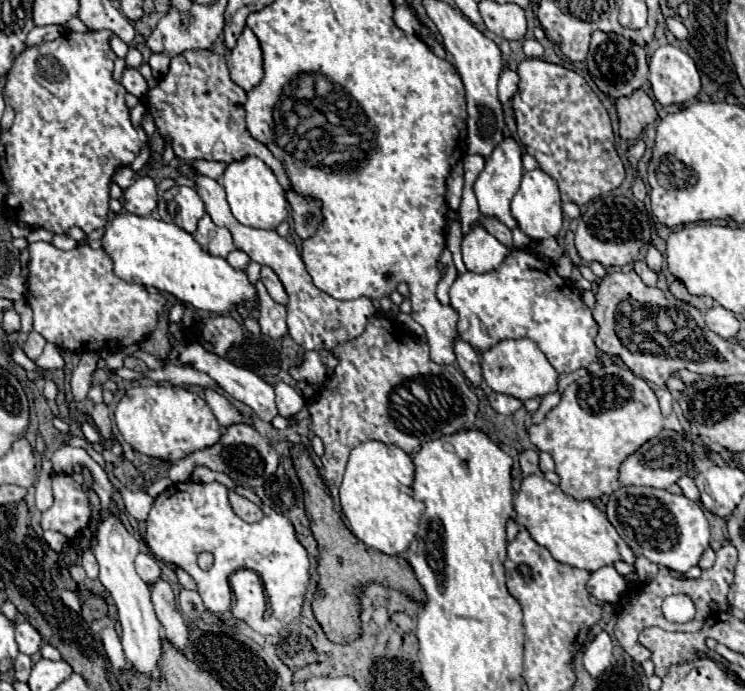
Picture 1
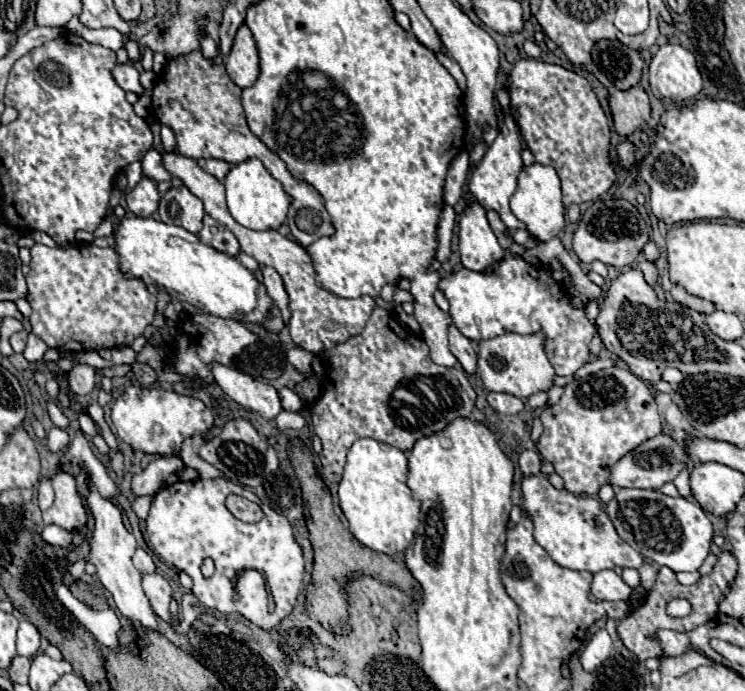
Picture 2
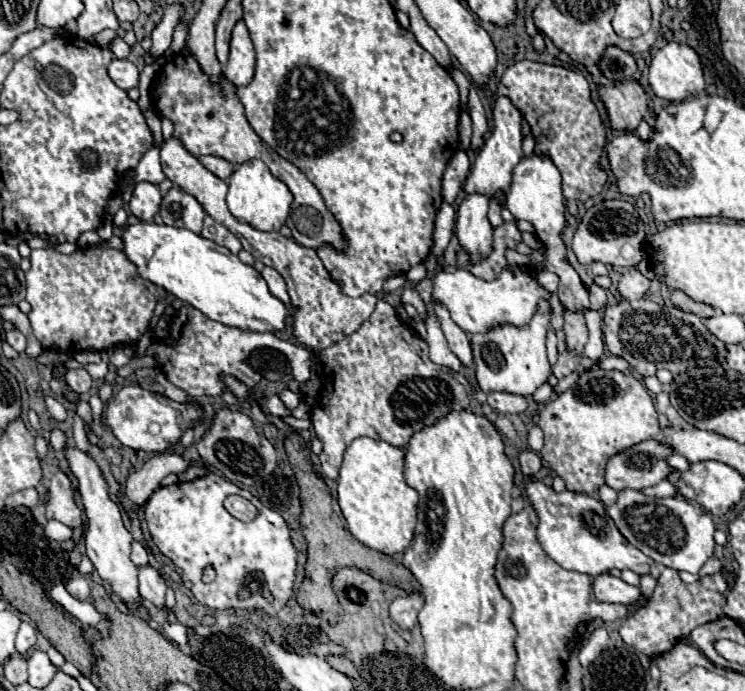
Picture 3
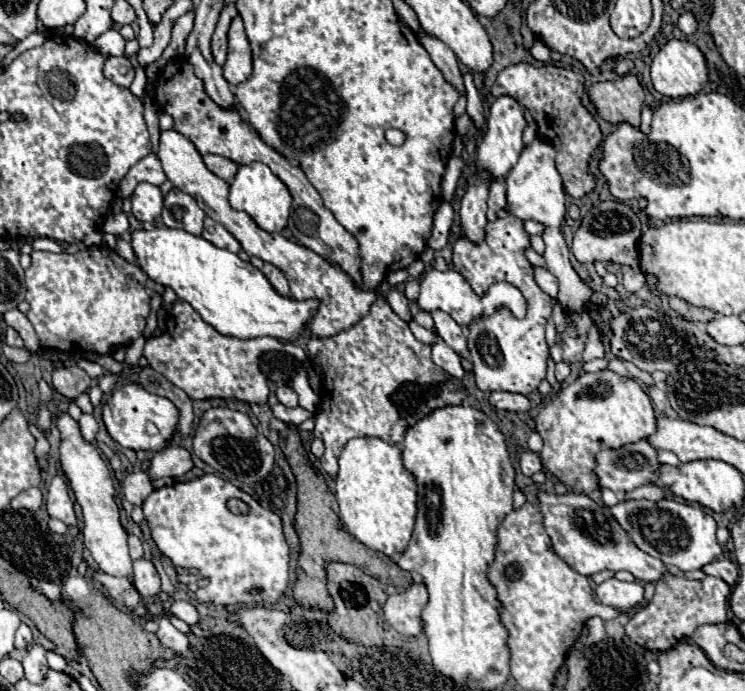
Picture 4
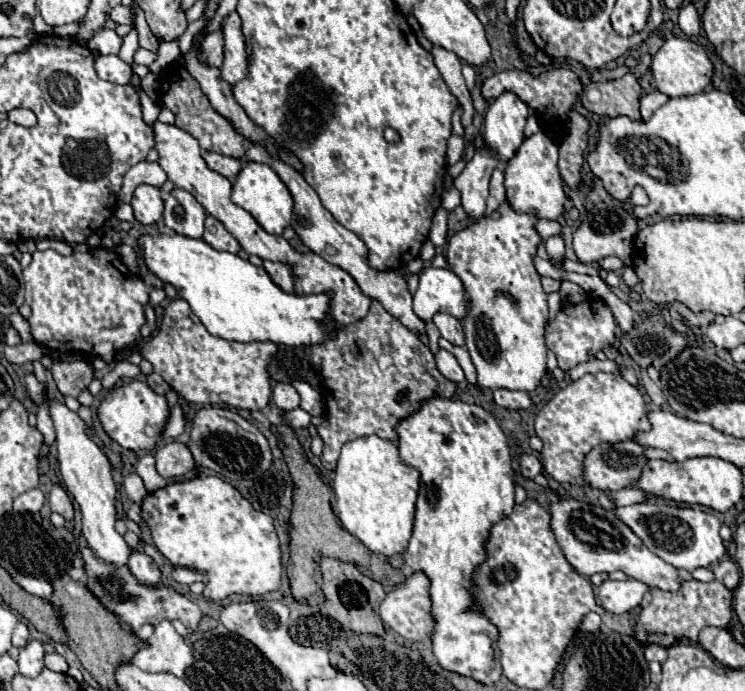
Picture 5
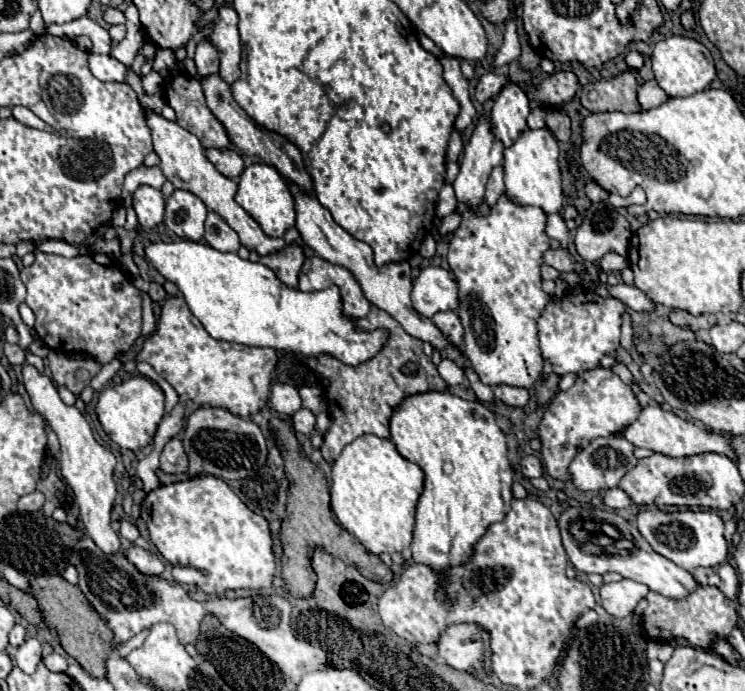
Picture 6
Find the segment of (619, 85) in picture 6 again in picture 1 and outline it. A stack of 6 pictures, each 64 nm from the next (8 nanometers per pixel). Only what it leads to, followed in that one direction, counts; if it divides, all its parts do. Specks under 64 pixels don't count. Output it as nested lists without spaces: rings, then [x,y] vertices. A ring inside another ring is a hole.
[[[636,90],[630,98],[618,98],[616,110],[620,116],[620,136],[624,140],[640,138],[642,130],[658,118],[654,102],[644,90]]]

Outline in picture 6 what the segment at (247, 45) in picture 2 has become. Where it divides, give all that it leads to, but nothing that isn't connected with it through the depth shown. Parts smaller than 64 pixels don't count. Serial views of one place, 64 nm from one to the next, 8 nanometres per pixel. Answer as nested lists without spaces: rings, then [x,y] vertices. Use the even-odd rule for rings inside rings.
[[[226,6],[220,8],[210,40],[216,44],[216,48],[220,48],[222,80],[228,84],[234,84],[240,78],[240,60],[242,60],[238,14],[234,8],[226,8]]]

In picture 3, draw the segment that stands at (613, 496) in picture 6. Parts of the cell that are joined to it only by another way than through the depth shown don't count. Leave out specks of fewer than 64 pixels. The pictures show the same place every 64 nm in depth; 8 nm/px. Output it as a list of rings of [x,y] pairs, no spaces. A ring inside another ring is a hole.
[[[664,480],[652,488],[646,488],[642,492],[648,492],[648,496],[660,496],[660,498],[666,498],[666,496],[676,496],[676,486],[670,482],[670,480]]]

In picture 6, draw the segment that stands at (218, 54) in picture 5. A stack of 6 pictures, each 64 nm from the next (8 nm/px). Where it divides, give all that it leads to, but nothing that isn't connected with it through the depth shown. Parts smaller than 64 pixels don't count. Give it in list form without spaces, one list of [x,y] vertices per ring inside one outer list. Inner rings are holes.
[[[202,40],[196,48],[196,56],[194,56],[196,68],[198,68],[198,78],[208,76],[218,72],[220,66],[220,58],[218,58],[218,50],[210,40]]]

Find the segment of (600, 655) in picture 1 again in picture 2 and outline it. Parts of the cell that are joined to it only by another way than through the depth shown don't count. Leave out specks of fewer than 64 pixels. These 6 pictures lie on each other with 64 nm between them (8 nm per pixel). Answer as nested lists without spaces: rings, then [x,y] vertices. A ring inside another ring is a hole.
[[[598,630],[592,636],[590,644],[584,648],[584,652],[580,656],[580,662],[582,662],[586,672],[594,672],[604,660],[608,660],[610,652],[612,652],[612,640],[610,640],[608,632],[606,630]]]

